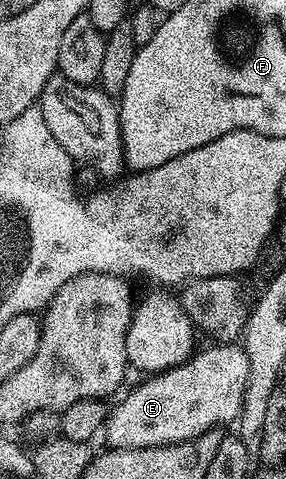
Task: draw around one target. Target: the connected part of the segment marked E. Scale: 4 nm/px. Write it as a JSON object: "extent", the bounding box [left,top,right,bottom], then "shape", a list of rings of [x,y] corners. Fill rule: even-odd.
{"extent":[102,343,250,451],"shape":[[[220,343],[212,345],[216,347],[208,347],[205,351],[197,350],[191,359],[188,359],[182,365],[171,367],[169,371],[161,371],[153,374],[145,383],[140,383],[117,407],[113,406],[108,413],[108,420],[104,422],[104,430],[102,439],[105,439],[109,448],[121,451],[122,449],[142,449],[143,447],[161,447],[162,445],[170,445],[171,443],[185,443],[188,439],[198,437],[202,433],[213,429],[223,428],[223,423],[235,424],[240,417],[240,410],[244,408],[244,394],[248,388],[248,374],[250,373],[250,365],[248,364],[248,355],[244,352],[243,346],[233,345],[231,343]]]}

